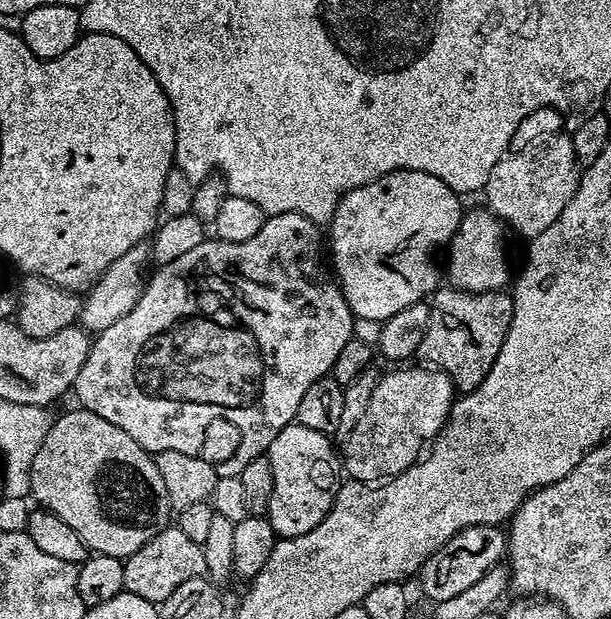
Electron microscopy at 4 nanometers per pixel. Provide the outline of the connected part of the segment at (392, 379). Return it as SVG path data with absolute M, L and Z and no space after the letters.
M395 367L392 368L395 369L392 373L384 372L380 376L377 387L373 387L369 407L365 407L365 415L361 415L361 423L357 423L357 427L353 427L353 431L342 442L341 465L346 476L352 481L379 483L384 479L404 473L410 465L414 465L416 461L420 460L421 454L447 424L451 406L457 400L457 390L451 384L447 374L435 367L407 368L411 367Z

